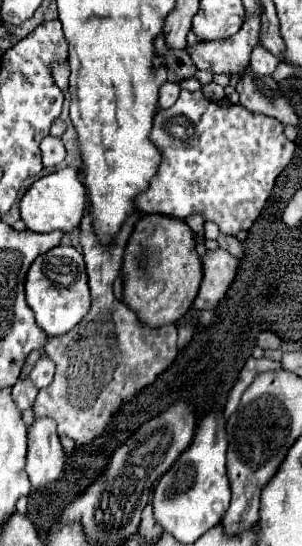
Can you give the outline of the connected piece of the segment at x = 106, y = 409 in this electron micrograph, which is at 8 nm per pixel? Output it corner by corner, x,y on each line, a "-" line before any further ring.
86,199
86,211
80,221
80,245
86,263
92,307
72,331
48,337
44,345
46,355
56,363
56,375
52,385
38,393
34,401
34,415
52,417
58,423
60,435
68,435
76,443
96,439
122,403
130,401
142,387
154,381
154,377
158,377
166,365
172,365
176,357
176,325
146,329
140,325
136,313
112,293
112,283
122,267
126,241
138,219
140,213
132,213
114,237
114,245
102,245
94,233
90,201

